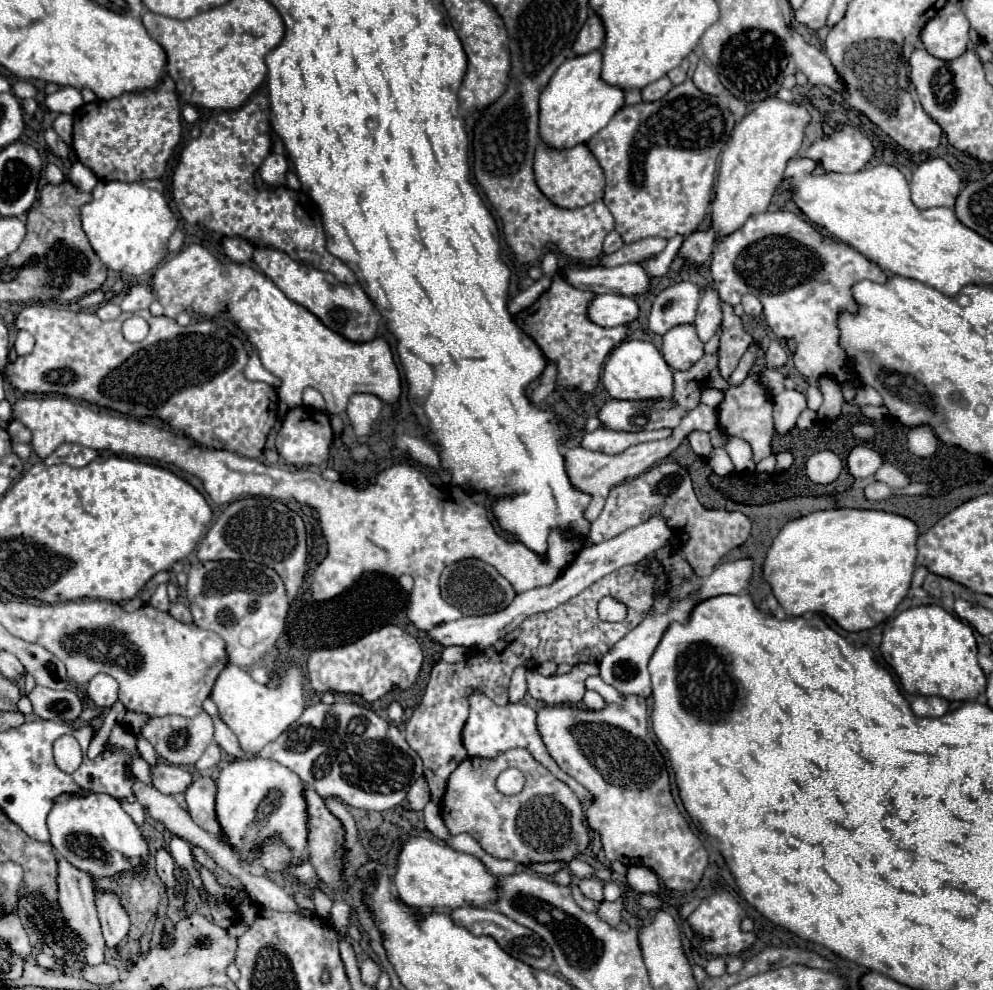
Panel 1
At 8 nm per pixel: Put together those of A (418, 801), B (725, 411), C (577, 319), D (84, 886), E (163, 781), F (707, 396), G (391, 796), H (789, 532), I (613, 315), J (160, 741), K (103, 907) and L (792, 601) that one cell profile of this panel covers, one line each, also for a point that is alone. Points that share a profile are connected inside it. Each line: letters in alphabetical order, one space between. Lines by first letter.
A
B
C
D
E
F
G
H L
I
J
K

